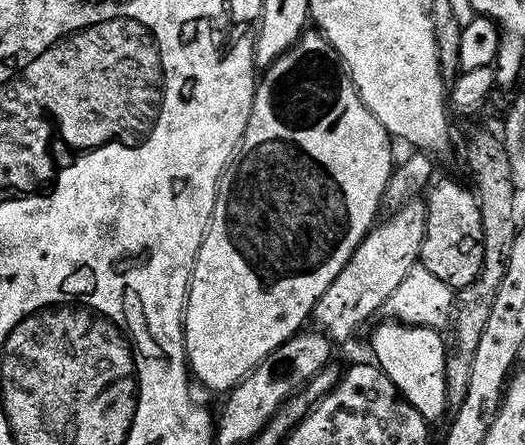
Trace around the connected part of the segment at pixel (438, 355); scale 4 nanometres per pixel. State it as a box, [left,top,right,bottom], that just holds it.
[373,320,449,423]

